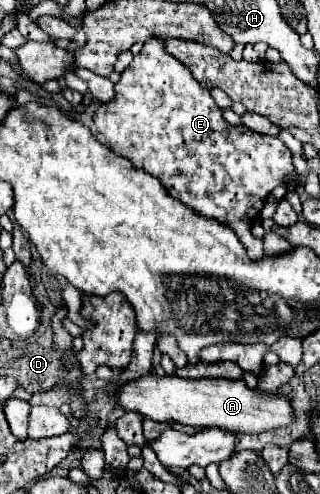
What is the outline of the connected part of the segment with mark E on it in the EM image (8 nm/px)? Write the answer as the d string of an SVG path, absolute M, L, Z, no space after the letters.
M157 37L145 41L143 49L133 57L131 65L115 83L115 97L97 109L93 119L99 133L109 141L109 147L117 155L127 157L135 167L157 177L173 199L191 207L201 217L231 227L243 243L249 259L263 259L263 241L251 235L251 223L263 209L267 195L279 185L285 187L283 179L293 169L291 151L275 137L253 133L247 127L229 125L209 91L193 81L189 69L185 69L181 61L165 53L163 41L157 41Z

